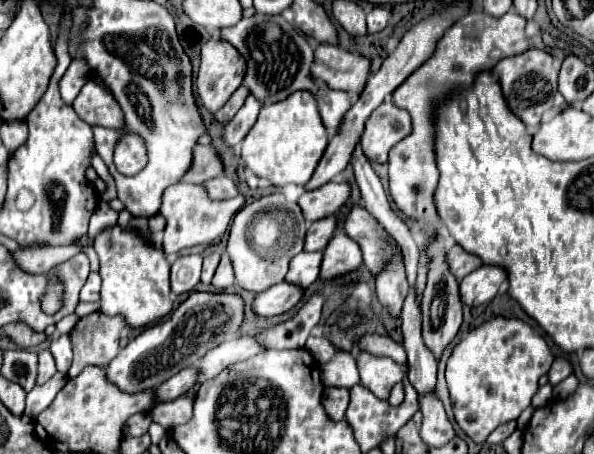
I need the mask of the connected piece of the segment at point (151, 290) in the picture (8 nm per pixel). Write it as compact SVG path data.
M119 226L103 232L95 240L95 252L99 254L101 260L101 312L107 316L121 316L129 328L143 328L157 324L161 318L169 316L173 310L173 294L169 288L169 262L163 256L161 248L149 246L139 234L133 230L121 230Z

